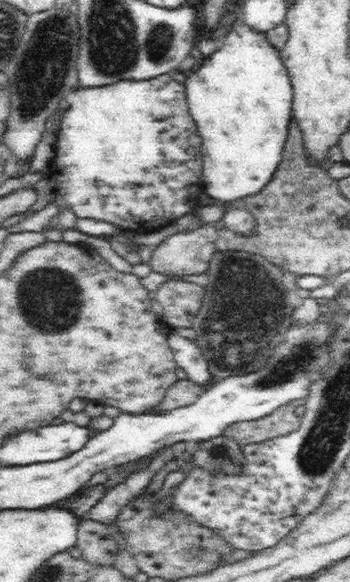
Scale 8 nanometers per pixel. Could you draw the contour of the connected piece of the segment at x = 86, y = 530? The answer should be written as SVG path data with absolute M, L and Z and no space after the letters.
M88 517L77 521L77 539L76 546L81 549L82 557L93 564L112 565L118 552L118 546L112 537L111 529Z

